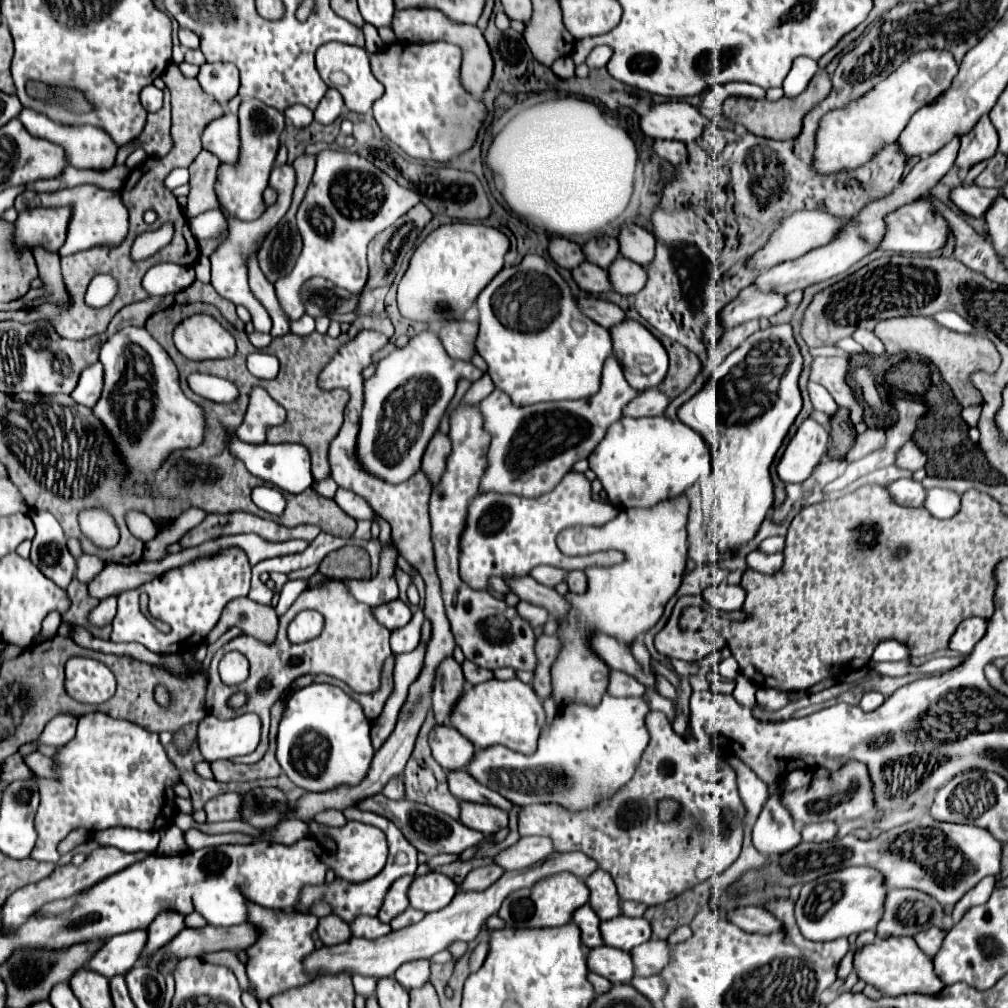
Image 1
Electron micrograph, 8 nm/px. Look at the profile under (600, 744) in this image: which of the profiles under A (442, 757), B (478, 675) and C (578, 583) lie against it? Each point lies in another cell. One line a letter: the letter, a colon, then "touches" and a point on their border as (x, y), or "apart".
A: touches (470, 759)
B: apart
C: apart

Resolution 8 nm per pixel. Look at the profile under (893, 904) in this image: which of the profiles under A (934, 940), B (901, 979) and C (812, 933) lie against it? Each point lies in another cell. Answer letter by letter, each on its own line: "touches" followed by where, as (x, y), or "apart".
A: touches (928, 928)
B: touches (895, 936)
C: touches (883, 909)

